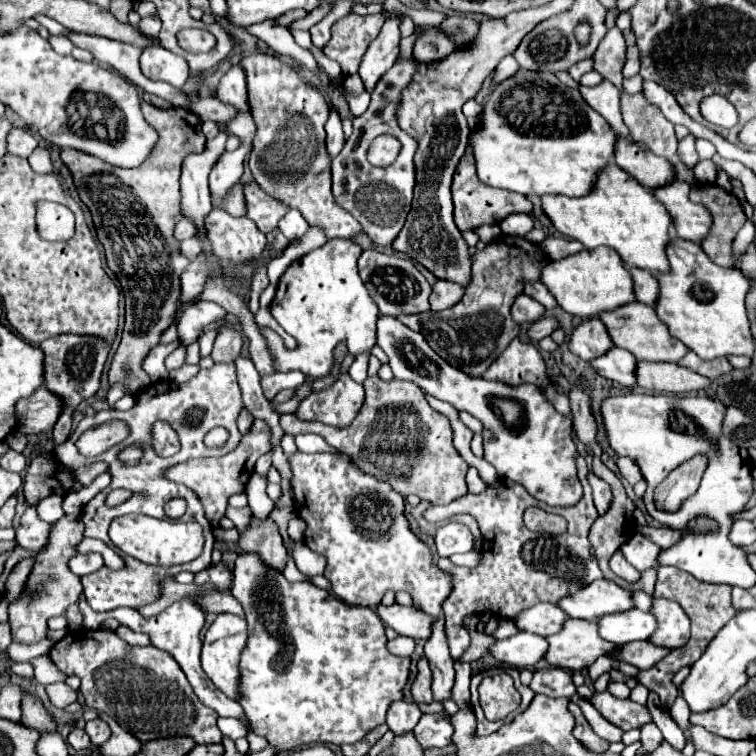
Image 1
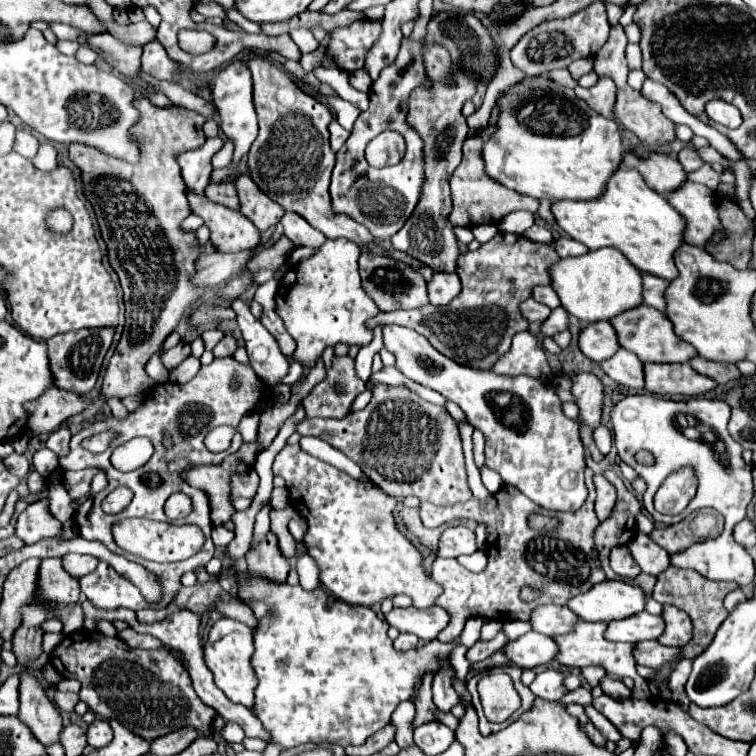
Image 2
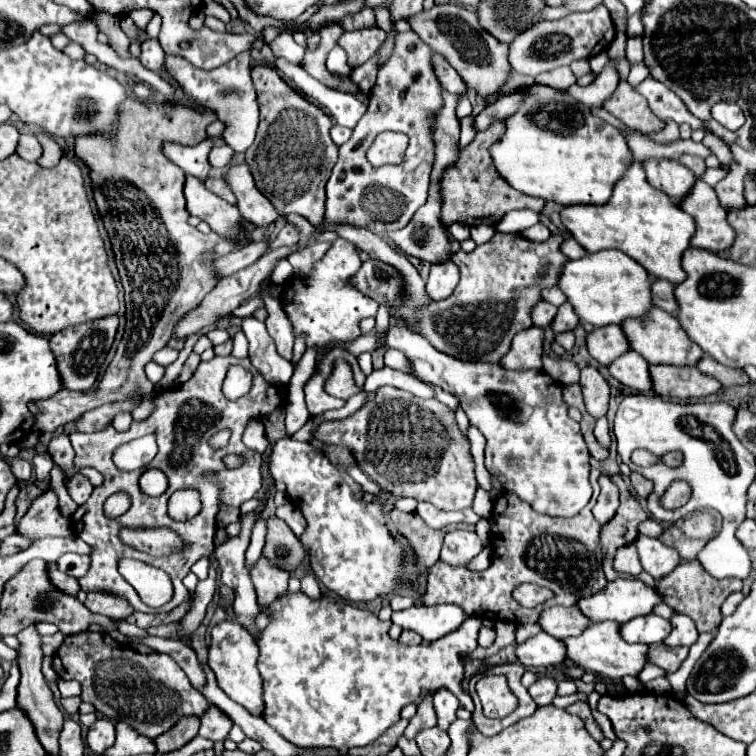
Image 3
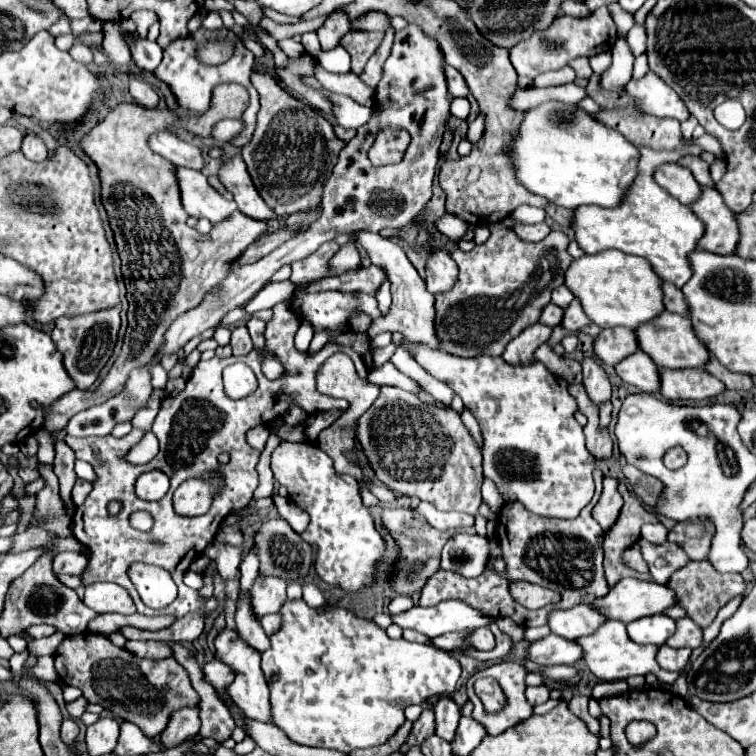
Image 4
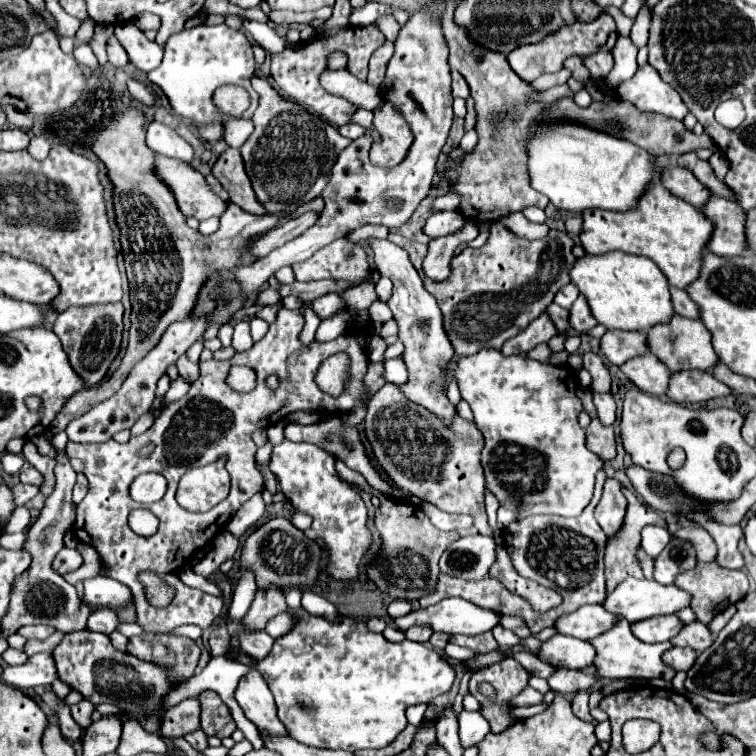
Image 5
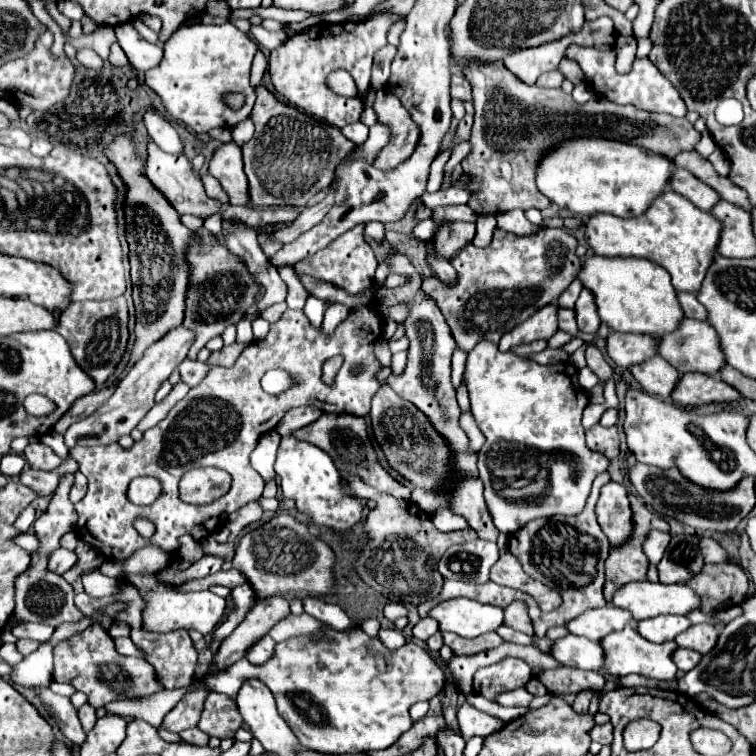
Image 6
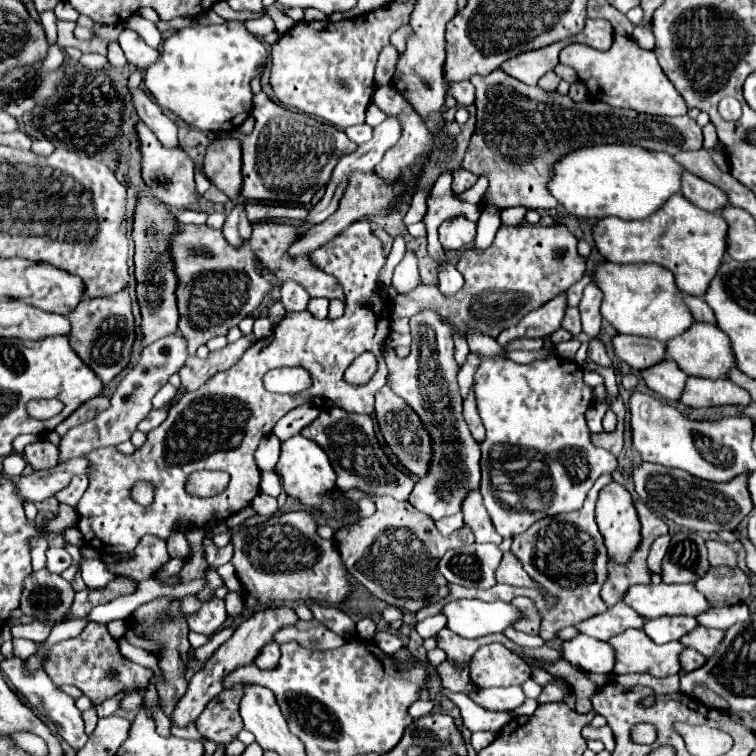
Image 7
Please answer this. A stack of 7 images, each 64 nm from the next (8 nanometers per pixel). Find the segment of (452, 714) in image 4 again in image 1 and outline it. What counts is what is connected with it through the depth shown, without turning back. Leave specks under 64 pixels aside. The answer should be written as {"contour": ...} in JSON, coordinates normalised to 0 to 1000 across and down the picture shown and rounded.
{"contour":[[[389,598],[381,606],[389,648],[392,680],[405,690],[402,720],[431,738],[429,765],[437,767],[439,783],[458,799],[495,804],[513,780],[540,783],[553,807],[579,815],[574,836],[561,854],[571,886],[571,921],[577,929],[598,923],[601,881],[590,857],[585,794],[595,786],[598,765],[571,743],[569,725],[556,717],[534,685],[534,656],[521,651],[511,638],[479,624],[471,614],[455,611],[437,601]]]}

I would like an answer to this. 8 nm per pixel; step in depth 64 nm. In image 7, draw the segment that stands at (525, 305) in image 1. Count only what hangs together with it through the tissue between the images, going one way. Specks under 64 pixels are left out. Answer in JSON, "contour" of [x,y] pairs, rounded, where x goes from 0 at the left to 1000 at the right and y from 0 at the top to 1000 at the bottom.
{"contour":[[[751,407],[749,418],[743,423],[743,434],[751,437],[757,444],[765,444],[770,439],[770,429],[767,429],[767,410],[765,407]]]}

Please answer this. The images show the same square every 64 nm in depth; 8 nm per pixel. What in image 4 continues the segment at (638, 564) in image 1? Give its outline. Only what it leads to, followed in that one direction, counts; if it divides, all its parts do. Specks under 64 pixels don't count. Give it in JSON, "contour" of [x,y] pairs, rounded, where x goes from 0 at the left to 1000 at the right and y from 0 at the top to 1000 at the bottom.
{"contour":[[[847,714],[847,722],[849,722],[849,735],[854,738],[854,743],[860,749],[860,759],[865,765],[865,770],[870,770],[870,772],[881,772],[894,754],[905,751],[913,743],[913,738],[902,728],[902,722],[892,720],[892,717],[878,717],[873,722],[862,722],[854,714]]]}

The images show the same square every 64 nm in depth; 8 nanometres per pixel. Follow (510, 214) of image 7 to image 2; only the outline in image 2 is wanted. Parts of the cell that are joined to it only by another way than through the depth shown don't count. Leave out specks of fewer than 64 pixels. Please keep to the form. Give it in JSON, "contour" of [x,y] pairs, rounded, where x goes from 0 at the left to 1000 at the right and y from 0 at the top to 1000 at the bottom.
{"contour":[[[706,296],[704,302],[698,302],[693,307],[693,312],[698,317],[704,317],[704,320],[728,320],[730,317],[730,307],[725,302],[720,302],[720,299],[712,299],[712,296]]]}

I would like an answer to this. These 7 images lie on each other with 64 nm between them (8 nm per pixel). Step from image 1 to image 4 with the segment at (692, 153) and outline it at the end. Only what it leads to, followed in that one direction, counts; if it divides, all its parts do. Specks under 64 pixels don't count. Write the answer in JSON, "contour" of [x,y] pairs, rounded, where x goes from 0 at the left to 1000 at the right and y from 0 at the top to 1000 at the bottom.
{"contour":[[[910,204],[910,206],[902,206],[902,209],[897,212],[897,217],[913,222],[915,230],[918,230],[918,235],[923,238],[923,243],[929,243],[929,246],[939,246],[939,249],[947,249],[947,243],[944,243],[942,235],[939,235],[939,220],[937,220],[937,214],[926,212],[923,206],[913,206],[913,204]]]}

